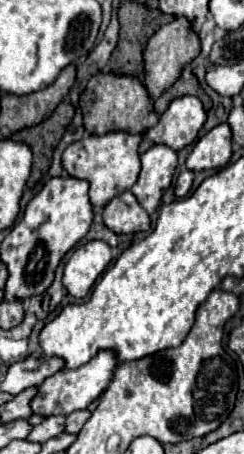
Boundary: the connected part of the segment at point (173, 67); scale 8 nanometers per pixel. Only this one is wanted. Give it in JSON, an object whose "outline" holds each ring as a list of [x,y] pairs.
{"outline":[[[178,16],[174,22],[162,26],[150,40],[144,50],[144,84],[148,94],[156,100],[166,88],[170,88],[182,74],[182,68],[200,54],[200,38],[194,32],[188,18]]]}

